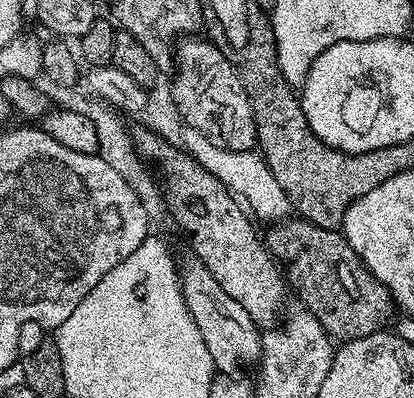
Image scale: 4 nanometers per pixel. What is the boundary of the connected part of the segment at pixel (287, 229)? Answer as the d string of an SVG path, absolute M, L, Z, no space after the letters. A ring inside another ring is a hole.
M300 217L282 219L285 219L282 223L264 232L265 245L283 268L288 286L301 294L304 310L317 318L325 332L334 340L348 341L388 328L395 312L393 295L363 265L344 234L337 229L323 229Z

